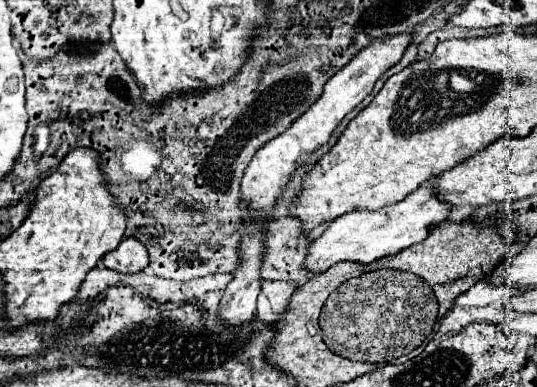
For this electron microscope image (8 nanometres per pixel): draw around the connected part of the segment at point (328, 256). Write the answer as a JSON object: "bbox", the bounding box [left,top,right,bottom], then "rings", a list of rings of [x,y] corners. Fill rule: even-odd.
{"bbox":[304,185,450,273],"rings":[[[422,185],[406,199],[382,207],[378,211],[350,211],[334,219],[330,227],[310,243],[304,267],[312,273],[324,273],[328,267],[344,261],[368,265],[380,257],[402,251],[402,247],[410,247],[414,243],[424,241],[426,231],[434,223],[442,223],[442,219],[448,219],[448,215],[450,215],[450,205],[438,201],[430,185]]]}

